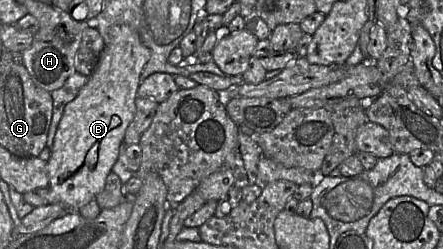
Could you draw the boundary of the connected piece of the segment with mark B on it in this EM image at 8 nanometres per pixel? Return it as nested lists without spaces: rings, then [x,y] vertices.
[[[117,25],[110,30],[109,43],[105,44],[94,72],[77,97],[65,106],[59,122],[50,158],[47,161],[48,204],[59,203],[66,212],[79,212],[80,208],[95,199],[96,195],[104,189],[106,178],[118,159],[126,129],[134,118],[141,72],[149,59],[150,49],[142,43],[134,29],[128,25]]]

